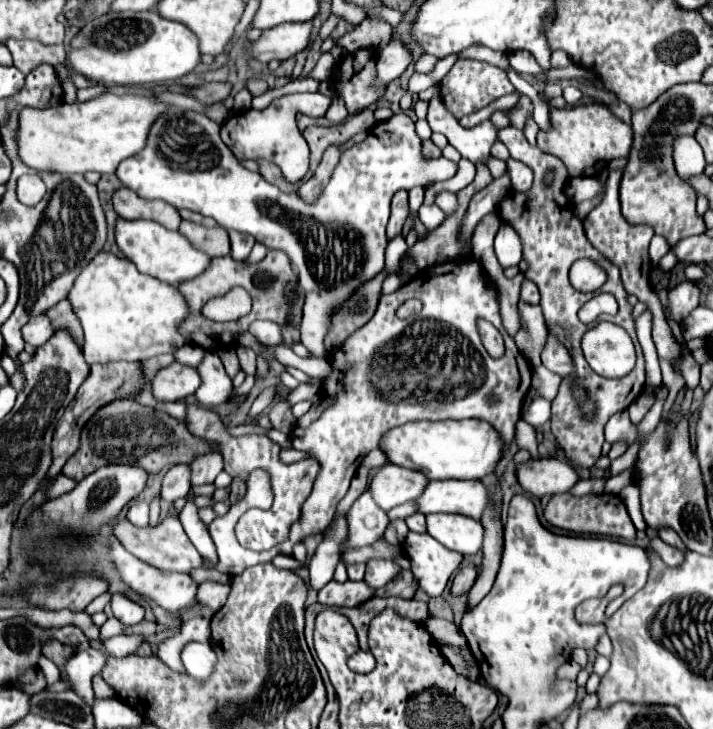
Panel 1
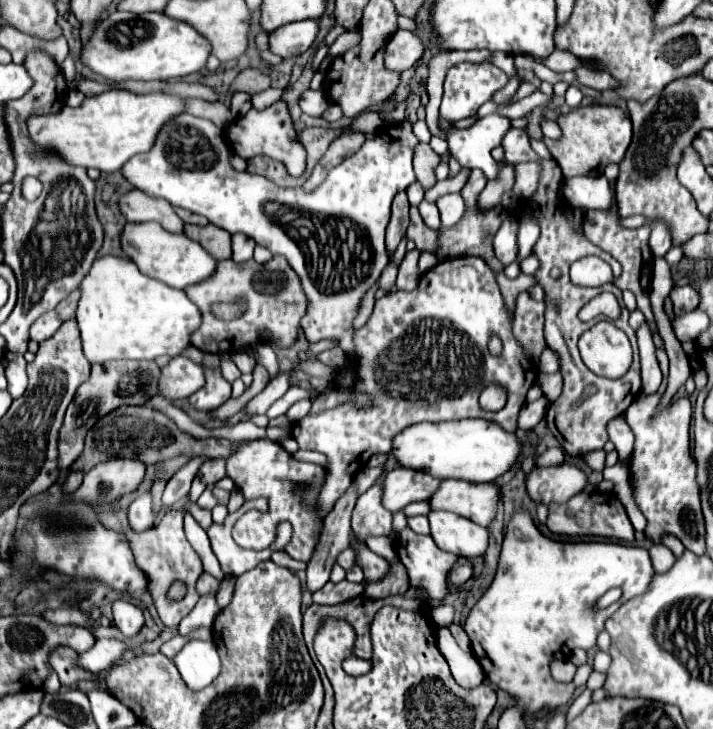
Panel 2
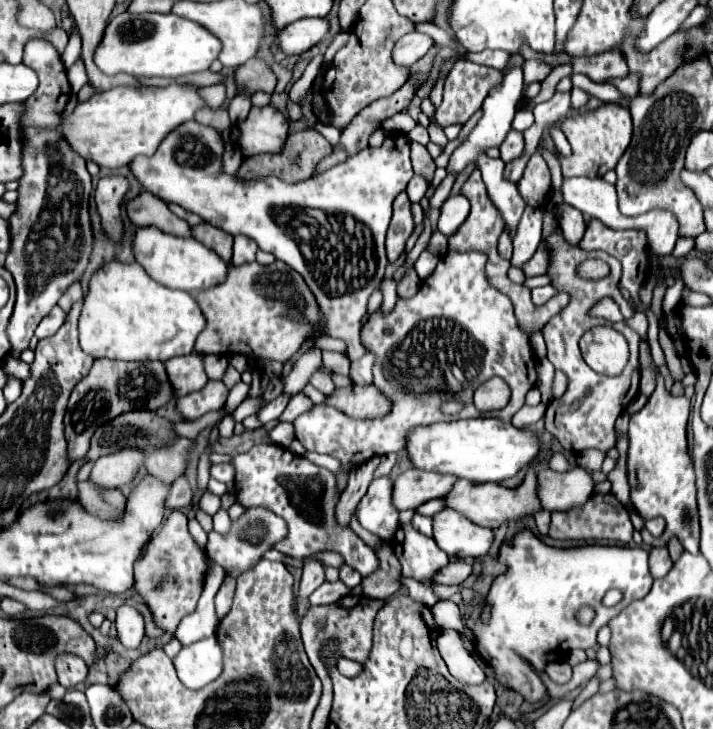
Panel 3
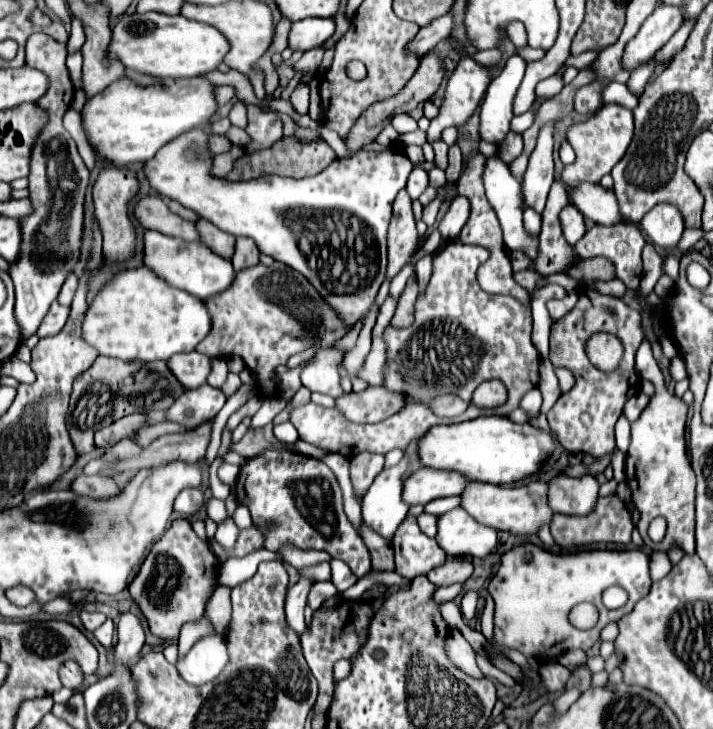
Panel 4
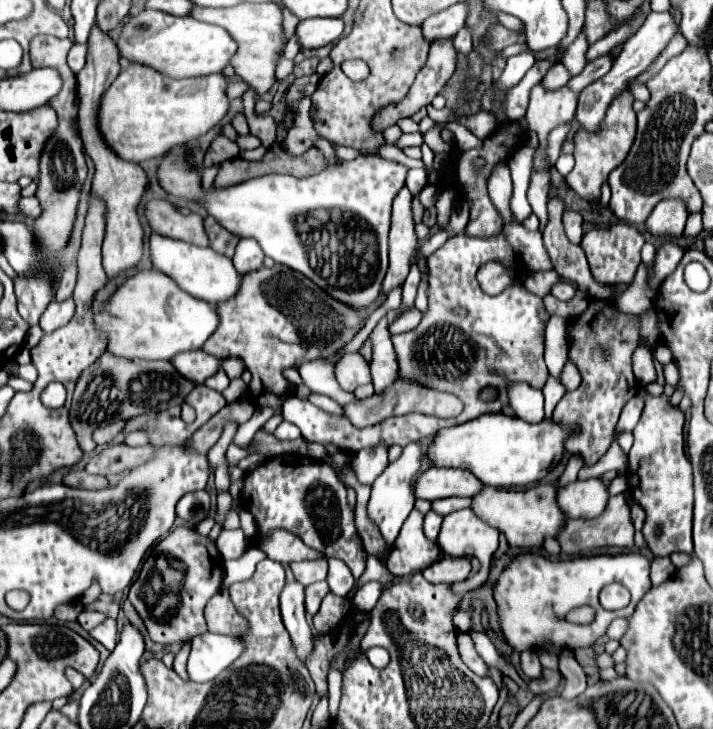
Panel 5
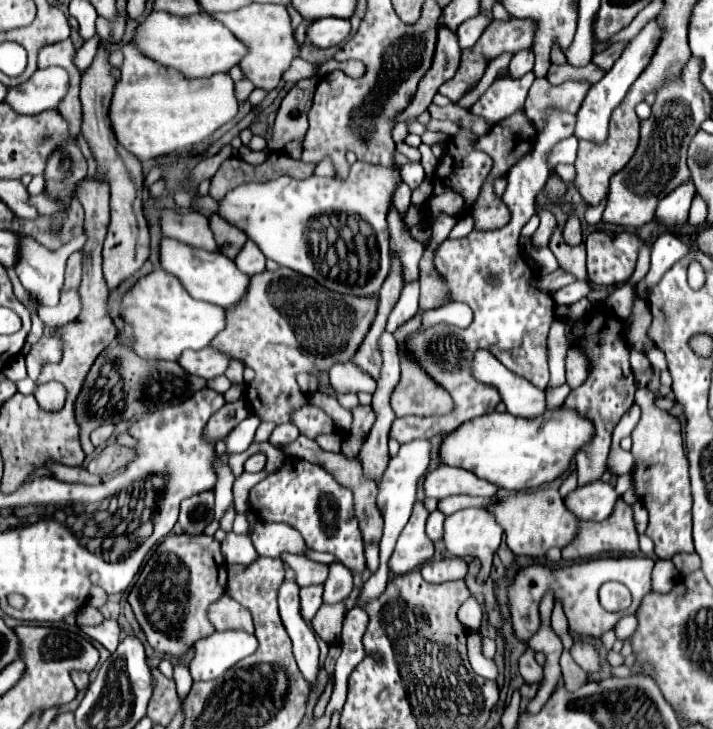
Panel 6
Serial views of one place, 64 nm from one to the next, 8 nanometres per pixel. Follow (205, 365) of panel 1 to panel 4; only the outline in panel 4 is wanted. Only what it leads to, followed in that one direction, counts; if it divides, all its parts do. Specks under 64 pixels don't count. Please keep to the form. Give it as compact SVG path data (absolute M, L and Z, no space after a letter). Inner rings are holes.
M202 384L196 390L184 392L180 400L166 412L168 422L182 424L186 428L196 428L208 420L208 416L214 416L224 406L224 394L218 388L212 388L210 384ZM186 410L192 410L192 416L184 416Z

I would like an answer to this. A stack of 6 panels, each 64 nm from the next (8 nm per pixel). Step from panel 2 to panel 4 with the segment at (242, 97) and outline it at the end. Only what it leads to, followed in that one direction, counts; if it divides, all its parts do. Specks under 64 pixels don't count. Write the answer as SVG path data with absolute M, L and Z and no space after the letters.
M236 102L234 104L234 108L230 110L230 122L232 122L232 126L238 126L238 128L246 128L246 108L244 108L244 104L242 102Z

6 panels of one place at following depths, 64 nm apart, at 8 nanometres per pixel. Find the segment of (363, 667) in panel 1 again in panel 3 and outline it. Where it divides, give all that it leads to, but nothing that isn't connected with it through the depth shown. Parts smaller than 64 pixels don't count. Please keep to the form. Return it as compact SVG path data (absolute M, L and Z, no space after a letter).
M340 658L336 662L336 668L344 676L356 676L360 672L360 666L354 666L354 660L346 660L346 658Z

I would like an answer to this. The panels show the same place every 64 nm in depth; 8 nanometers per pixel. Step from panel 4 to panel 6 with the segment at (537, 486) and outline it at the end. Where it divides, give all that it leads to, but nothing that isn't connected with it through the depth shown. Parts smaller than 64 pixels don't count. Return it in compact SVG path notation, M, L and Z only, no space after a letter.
M546 488L536 492L520 492L508 498L500 498L488 508L496 516L496 522L504 528L508 546L518 556L542 558L550 548L566 548L578 536L580 520L566 508L558 490Z

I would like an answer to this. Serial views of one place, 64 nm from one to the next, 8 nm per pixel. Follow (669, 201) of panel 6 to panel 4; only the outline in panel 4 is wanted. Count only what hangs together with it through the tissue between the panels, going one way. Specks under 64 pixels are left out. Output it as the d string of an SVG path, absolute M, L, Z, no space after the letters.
M658 204L654 206L640 222L642 230L648 234L648 240L660 248L672 250L684 232L684 218L678 206Z

